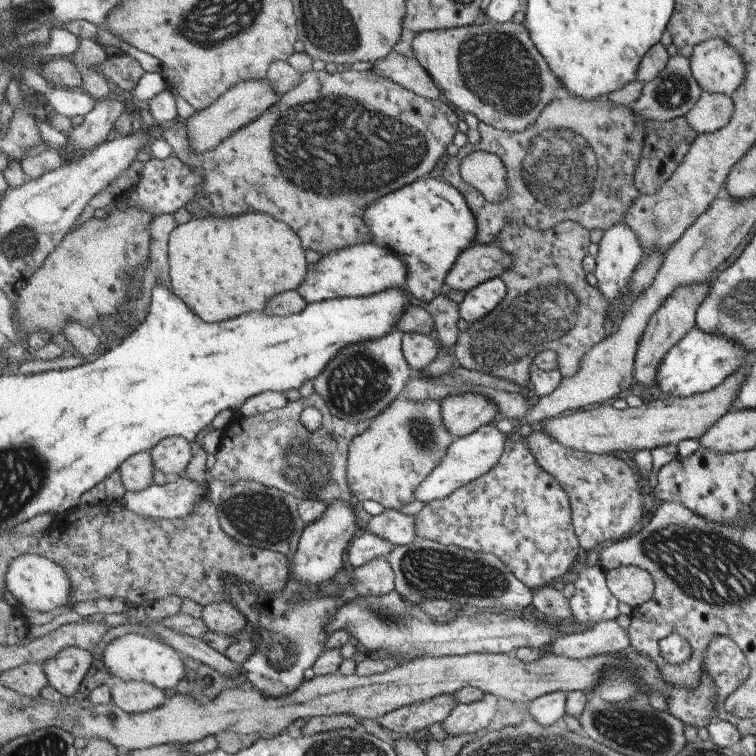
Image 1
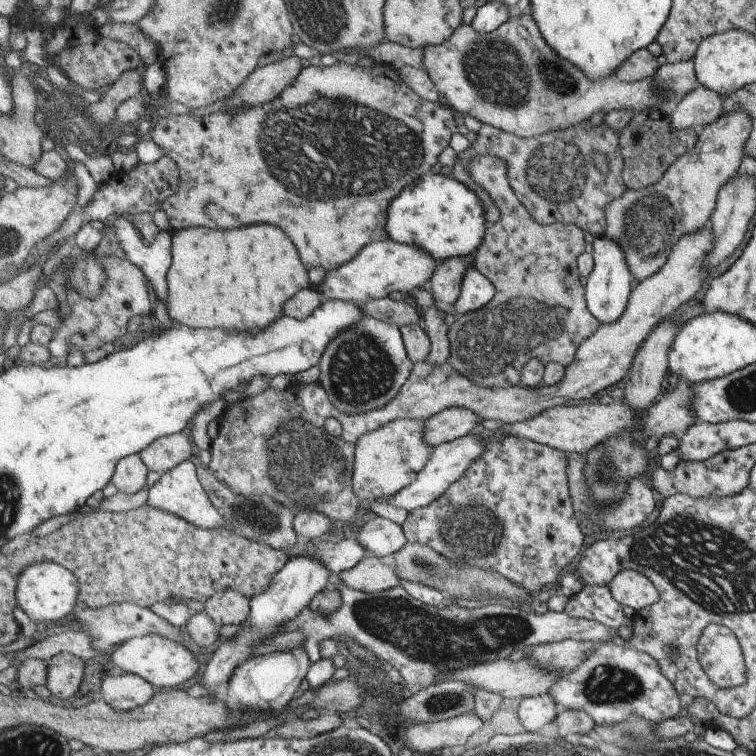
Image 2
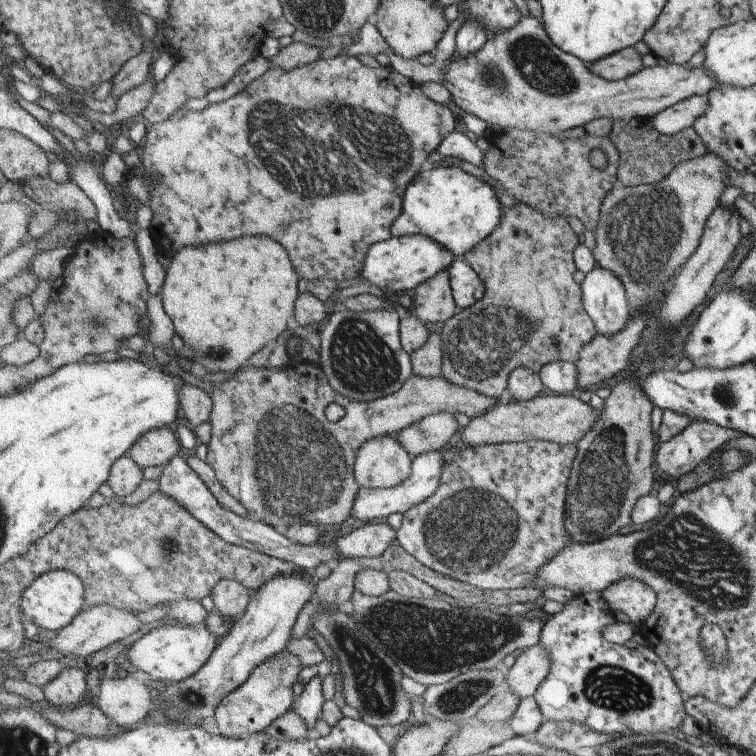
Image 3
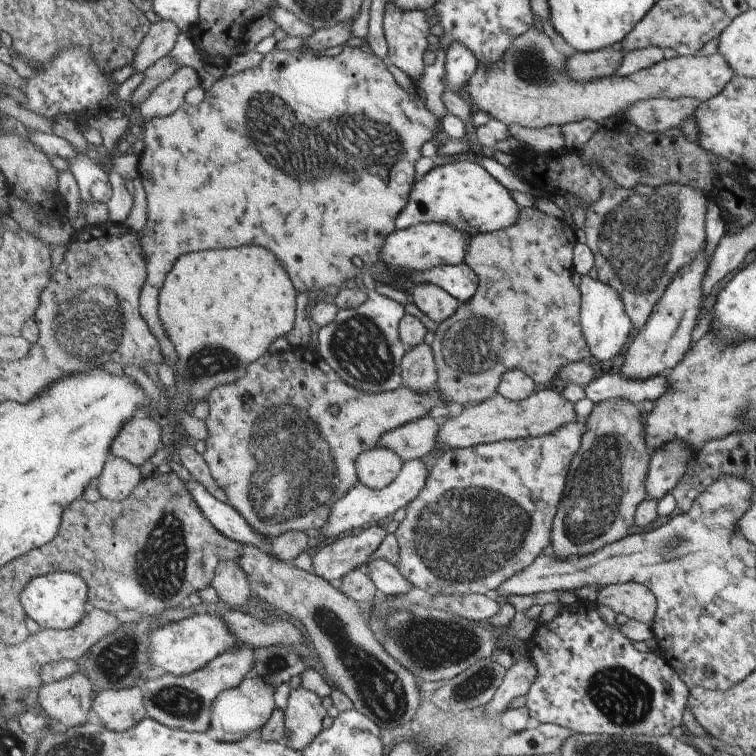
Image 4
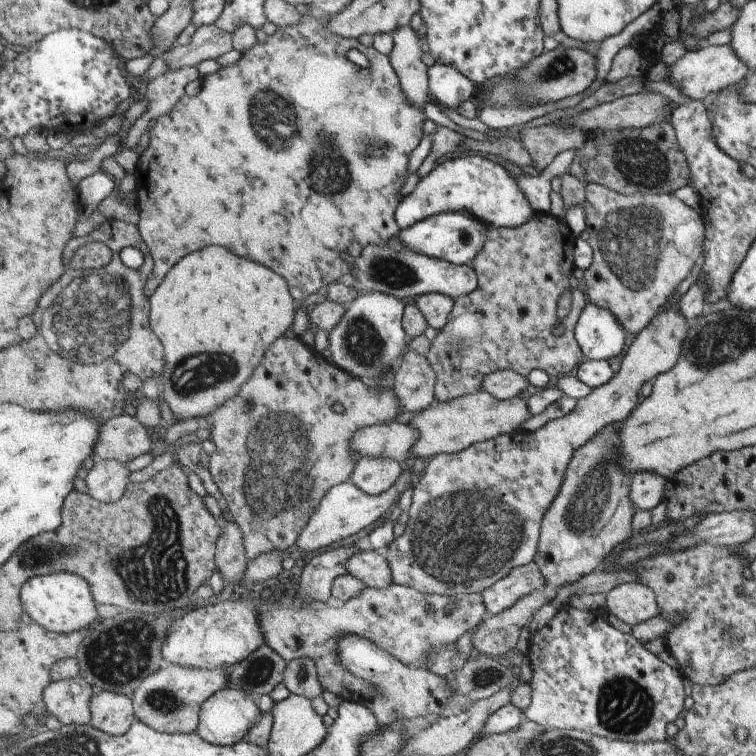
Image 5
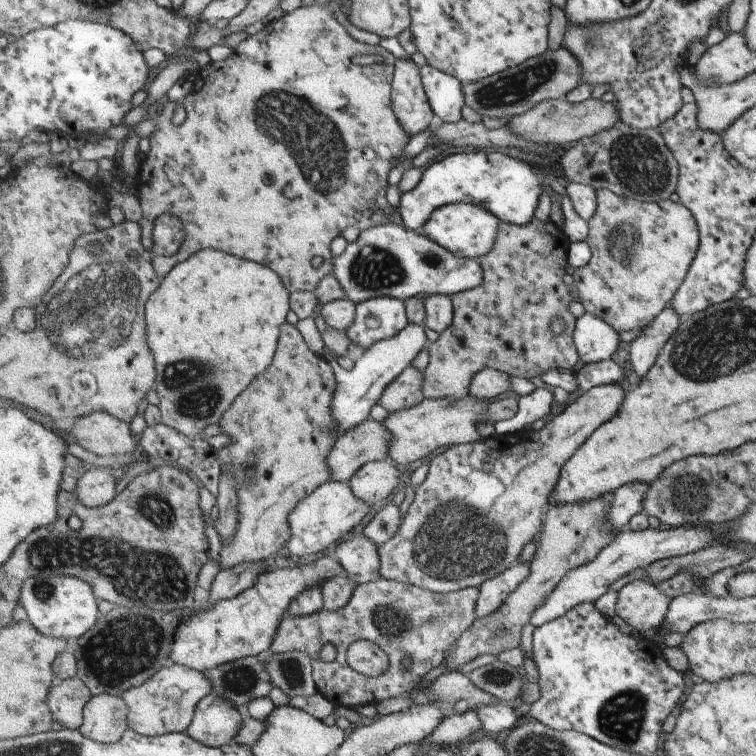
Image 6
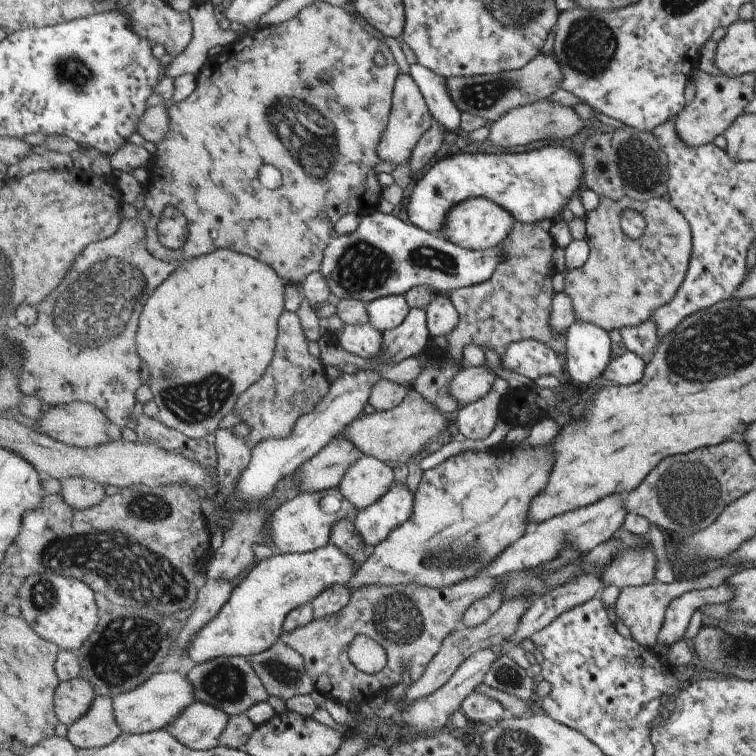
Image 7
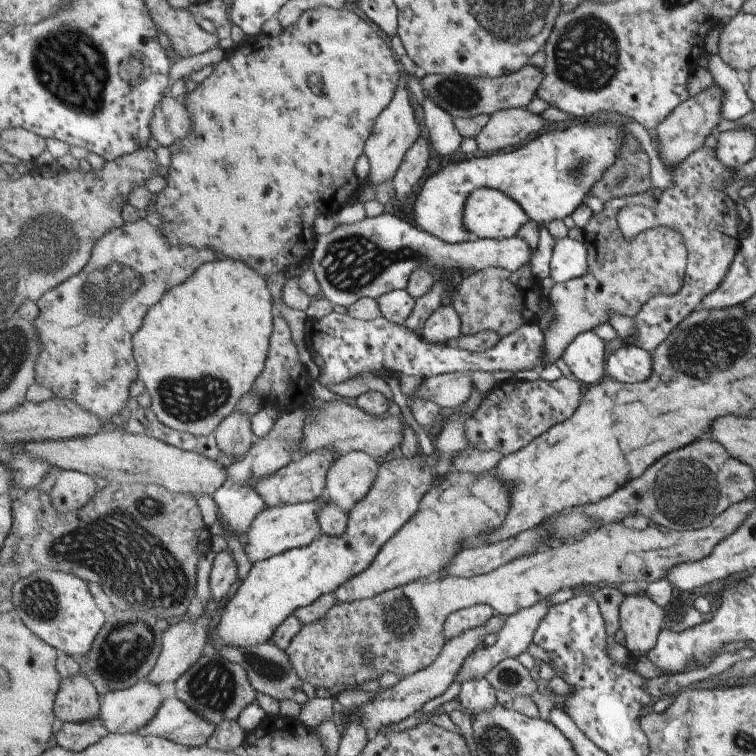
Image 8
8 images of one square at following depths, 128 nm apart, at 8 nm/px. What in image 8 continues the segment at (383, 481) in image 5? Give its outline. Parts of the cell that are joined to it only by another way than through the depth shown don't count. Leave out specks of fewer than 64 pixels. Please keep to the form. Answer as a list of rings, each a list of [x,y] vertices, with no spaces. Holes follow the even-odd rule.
[[[363,451],[339,456],[327,474],[327,497],[347,513],[351,512],[375,486],[381,464]]]

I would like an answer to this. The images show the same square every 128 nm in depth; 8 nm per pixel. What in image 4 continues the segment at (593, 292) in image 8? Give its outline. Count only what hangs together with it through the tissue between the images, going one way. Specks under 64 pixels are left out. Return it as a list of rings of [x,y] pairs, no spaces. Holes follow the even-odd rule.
[[[673,182],[660,188],[639,185],[633,189],[626,189],[613,184],[599,202],[595,202],[586,210],[582,227],[587,236],[587,243],[592,248],[596,266],[594,275],[603,284],[615,288],[625,304],[625,310],[635,328],[642,329],[650,320],[651,313],[662,300],[662,296],[675,277],[683,268],[690,264],[697,256],[697,252],[704,248],[703,214],[705,214],[707,200],[703,192],[695,186],[687,186],[683,182]]]

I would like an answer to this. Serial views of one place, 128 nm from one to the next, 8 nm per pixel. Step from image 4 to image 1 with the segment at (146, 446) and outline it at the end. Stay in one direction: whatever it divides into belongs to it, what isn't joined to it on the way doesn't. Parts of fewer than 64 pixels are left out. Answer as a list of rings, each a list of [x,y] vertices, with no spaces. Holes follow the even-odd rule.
[[[169,437],[150,450],[155,468],[170,479],[181,476],[195,453],[194,444],[185,437]]]

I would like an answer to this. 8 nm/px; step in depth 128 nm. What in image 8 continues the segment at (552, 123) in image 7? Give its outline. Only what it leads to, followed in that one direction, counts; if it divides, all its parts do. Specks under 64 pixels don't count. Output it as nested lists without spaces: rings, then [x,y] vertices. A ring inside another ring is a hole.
[[[525,107],[505,109],[490,117],[485,130],[476,136],[478,150],[485,154],[513,148],[550,123],[542,119],[541,114],[531,113]]]

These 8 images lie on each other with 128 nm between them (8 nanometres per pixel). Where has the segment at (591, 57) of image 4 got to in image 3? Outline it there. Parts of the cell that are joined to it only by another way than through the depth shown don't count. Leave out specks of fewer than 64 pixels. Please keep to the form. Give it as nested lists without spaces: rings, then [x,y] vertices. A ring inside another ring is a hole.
[[[633,46],[611,54],[600,61],[595,61],[589,66],[591,72],[608,79],[619,81],[628,78],[643,69],[642,56]]]

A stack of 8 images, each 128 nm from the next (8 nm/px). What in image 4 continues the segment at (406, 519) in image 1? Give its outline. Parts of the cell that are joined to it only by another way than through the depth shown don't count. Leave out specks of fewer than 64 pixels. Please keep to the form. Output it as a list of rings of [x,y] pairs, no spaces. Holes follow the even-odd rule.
[[[377,524],[360,534],[335,538],[315,551],[313,572],[329,582],[339,580],[362,566],[377,552],[387,536],[384,524]]]

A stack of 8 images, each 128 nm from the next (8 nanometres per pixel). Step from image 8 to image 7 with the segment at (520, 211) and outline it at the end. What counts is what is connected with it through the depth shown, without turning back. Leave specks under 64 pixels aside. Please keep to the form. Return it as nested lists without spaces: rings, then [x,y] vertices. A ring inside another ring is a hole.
[[[486,197],[471,198],[458,205],[450,214],[447,225],[441,232],[445,239],[470,250],[493,249],[511,234],[517,218],[503,206]]]

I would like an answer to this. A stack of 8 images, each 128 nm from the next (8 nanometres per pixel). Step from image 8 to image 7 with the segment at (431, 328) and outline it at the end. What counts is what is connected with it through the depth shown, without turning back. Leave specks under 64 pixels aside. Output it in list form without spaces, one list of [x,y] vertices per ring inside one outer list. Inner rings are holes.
[[[436,293],[428,310],[428,327],[430,336],[449,337],[460,324],[459,312],[450,300],[449,294]]]

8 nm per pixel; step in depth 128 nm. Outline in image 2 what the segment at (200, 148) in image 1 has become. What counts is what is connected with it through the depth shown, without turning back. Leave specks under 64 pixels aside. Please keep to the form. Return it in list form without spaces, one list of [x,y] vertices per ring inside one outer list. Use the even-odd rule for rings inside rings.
[[[292,54],[289,58],[264,65],[250,75],[250,78],[231,96],[225,110],[256,106],[275,101],[302,74],[305,59]]]

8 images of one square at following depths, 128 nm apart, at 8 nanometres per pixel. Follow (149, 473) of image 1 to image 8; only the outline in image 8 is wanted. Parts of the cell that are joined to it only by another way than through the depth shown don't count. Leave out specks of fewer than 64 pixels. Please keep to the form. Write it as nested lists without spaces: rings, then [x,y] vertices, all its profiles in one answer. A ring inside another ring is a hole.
[[[62,470],[56,475],[50,494],[53,506],[59,512],[83,508],[99,490],[93,477],[80,471]]]

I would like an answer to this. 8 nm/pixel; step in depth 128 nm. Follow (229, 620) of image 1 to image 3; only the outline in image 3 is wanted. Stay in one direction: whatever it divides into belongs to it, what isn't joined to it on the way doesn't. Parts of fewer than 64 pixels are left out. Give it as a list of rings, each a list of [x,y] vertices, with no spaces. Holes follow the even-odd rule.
[[[224,579],[212,591],[216,612],[235,622],[246,614],[252,597],[249,589],[235,579]]]

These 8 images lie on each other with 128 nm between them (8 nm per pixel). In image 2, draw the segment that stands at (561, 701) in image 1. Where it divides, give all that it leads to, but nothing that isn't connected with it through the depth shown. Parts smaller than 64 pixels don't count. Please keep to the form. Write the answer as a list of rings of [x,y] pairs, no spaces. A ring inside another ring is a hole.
[[[538,695],[521,699],[518,716],[526,731],[541,733],[547,724],[556,720],[559,711],[550,695]]]

